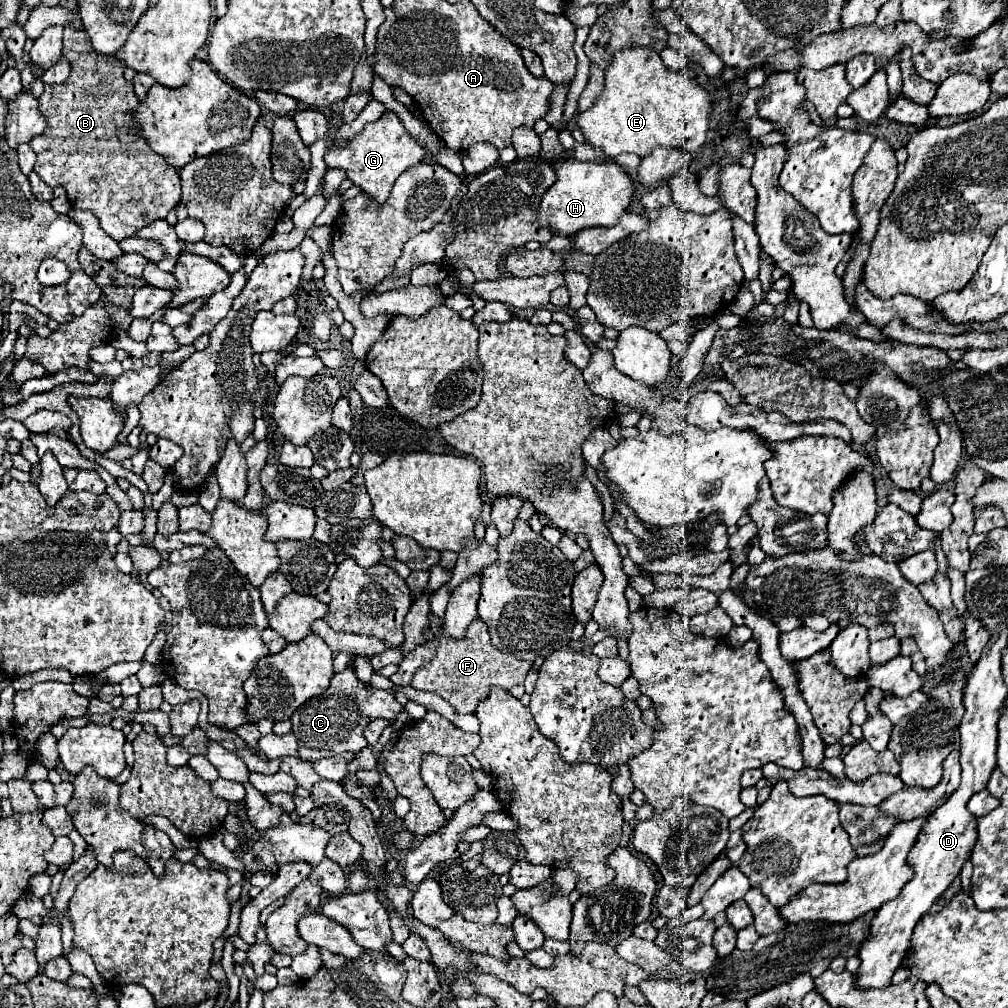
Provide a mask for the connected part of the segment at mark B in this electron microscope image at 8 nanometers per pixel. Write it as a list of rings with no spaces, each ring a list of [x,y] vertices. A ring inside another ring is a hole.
[[[65,27],[63,55],[65,55],[65,59],[71,63],[71,75],[67,77],[67,81],[63,81],[63,83],[59,83],[59,85],[49,85],[49,87],[45,87],[43,95],[39,97],[39,111],[43,113],[47,127],[45,127],[43,135],[35,137],[35,139],[29,143],[29,145],[33,147],[33,151],[37,153],[35,173],[39,173],[41,179],[45,179],[51,187],[65,187],[67,199],[71,201],[73,207],[91,209],[91,211],[99,217],[101,227],[107,231],[107,235],[111,235],[115,241],[133,237],[133,235],[137,235],[137,231],[143,229],[145,225],[151,225],[151,223],[157,221],[157,219],[165,219],[167,213],[181,201],[181,179],[179,179],[179,171],[173,171],[171,165],[165,165],[165,159],[157,157],[157,153],[153,153],[153,151],[145,145],[145,141],[141,141],[141,137],[133,137],[133,109],[137,109],[139,99],[137,99],[137,95],[133,93],[133,85],[131,85],[129,81],[125,81],[125,77],[123,77],[125,65],[121,65],[121,61],[117,61],[115,57],[105,57],[105,55],[97,53],[97,51],[91,47],[89,35],[87,35],[85,31],[77,31],[77,29],[73,29],[73,27]]]

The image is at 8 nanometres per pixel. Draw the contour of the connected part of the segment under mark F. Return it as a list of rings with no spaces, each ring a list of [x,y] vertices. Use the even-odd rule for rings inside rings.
[[[473,619],[463,639],[451,639],[447,635],[439,637],[435,657],[415,671],[411,687],[417,691],[437,693],[447,703],[451,703],[457,713],[475,713],[477,703],[489,693],[491,687],[511,689],[513,685],[523,683],[531,665],[533,663],[527,659],[519,659],[517,655],[497,649],[491,643],[487,625],[481,619]]]

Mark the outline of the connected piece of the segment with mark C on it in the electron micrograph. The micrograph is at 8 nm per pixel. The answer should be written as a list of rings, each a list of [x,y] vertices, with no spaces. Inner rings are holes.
[[[353,669],[335,673],[331,677],[329,689],[323,695],[309,699],[291,715],[293,733],[297,737],[297,757],[303,761],[315,763],[323,757],[333,757],[345,751],[359,753],[361,749],[367,747],[367,741],[363,737],[365,725],[377,717],[383,717],[395,723],[401,711],[403,711],[403,705],[397,703],[393,693],[369,691],[367,685],[357,679]]]

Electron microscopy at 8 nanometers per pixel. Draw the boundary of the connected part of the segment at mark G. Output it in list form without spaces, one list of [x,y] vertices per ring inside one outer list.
[[[387,111],[375,123],[365,125],[365,129],[359,135],[355,135],[355,139],[347,147],[327,151],[325,163],[329,167],[345,169],[347,177],[357,187],[361,187],[367,195],[371,195],[373,199],[383,203],[389,197],[389,191],[391,191],[395,179],[403,171],[407,171],[413,165],[417,165],[419,161],[423,161],[425,155],[427,155],[427,151],[413,139],[413,135],[407,133],[401,119],[393,111]]]

